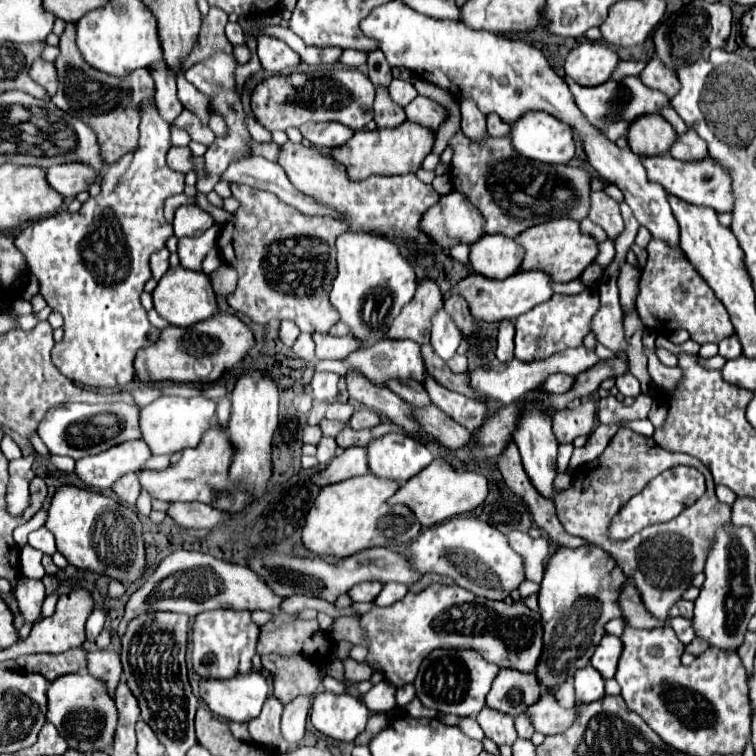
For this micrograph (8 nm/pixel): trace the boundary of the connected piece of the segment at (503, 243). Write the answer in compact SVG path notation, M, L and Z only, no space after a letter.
M483 235L471 245L469 263L475 273L485 277L511 277L519 271L523 261L523 247L505 235Z

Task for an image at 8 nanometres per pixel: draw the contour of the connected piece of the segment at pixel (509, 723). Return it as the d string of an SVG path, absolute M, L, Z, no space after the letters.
M483 707L481 713L477 715L477 723L485 731L487 739L495 741L497 745L513 745L519 739L511 715Z

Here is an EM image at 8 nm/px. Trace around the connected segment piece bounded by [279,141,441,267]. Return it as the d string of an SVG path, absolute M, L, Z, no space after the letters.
M285 143L279 153L279 165L285 169L289 181L305 195L313 197L319 205L329 207L341 215L351 233L379 233L385 235L401 255L419 267L433 267L437 263L439 245L421 231L423 213L439 201L439 193L421 183L413 173L407 175L371 175L363 181L351 181L345 165L319 153L313 147L303 147L301 143Z

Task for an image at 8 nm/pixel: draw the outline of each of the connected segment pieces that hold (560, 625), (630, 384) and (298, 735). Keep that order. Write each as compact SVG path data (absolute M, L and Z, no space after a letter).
M587 545L587 549L559 549L551 557L539 589L543 651L535 667L535 677L541 687L555 691L577 669L589 663L595 645L605 635L603 625L619 617L615 597L619 593L619 581L625 579L613 557L595 545Z
M625 373L623 377L617 377L617 389L619 393L623 393L625 397L629 395L639 395L641 389L639 389L639 381L635 377L631 377L631 373Z
M303 695L295 697L291 703L285 705L283 719L281 719L281 731L289 743L299 743L303 739L309 707L311 707L311 697L303 697Z

